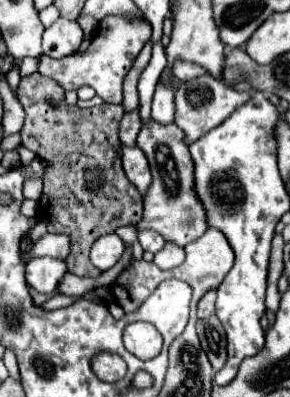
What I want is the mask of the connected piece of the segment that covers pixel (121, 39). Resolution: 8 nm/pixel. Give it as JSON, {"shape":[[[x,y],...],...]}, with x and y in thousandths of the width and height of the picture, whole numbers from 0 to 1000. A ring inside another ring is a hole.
{"shape":[[[362,43],[341,63],[334,88],[286,134],[259,134],[224,149],[176,149],[152,136],[134,144],[128,179],[183,194],[224,229],[266,229],[272,219],[321,219],[334,239],[369,259],[424,254],[424,199],[472,149],[493,113],[521,98],[521,68],[500,53],[438,53],[424,43]]]}

